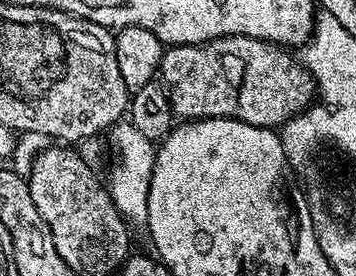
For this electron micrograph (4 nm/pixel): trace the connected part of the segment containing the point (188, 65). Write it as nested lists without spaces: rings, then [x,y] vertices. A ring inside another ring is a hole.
[[[221,36],[215,40],[207,40],[204,44],[175,44],[167,47],[162,54],[162,67],[160,69],[160,80],[166,89],[166,95],[170,97],[170,110],[175,117],[183,121],[207,120],[208,118],[232,118],[240,122],[248,122],[252,126],[261,128],[277,129],[286,123],[287,120],[297,116],[300,112],[305,112],[316,100],[316,85],[314,77],[306,71],[305,67],[297,59],[289,56],[289,51],[277,44],[271,44],[268,40],[257,40],[251,36]]]

